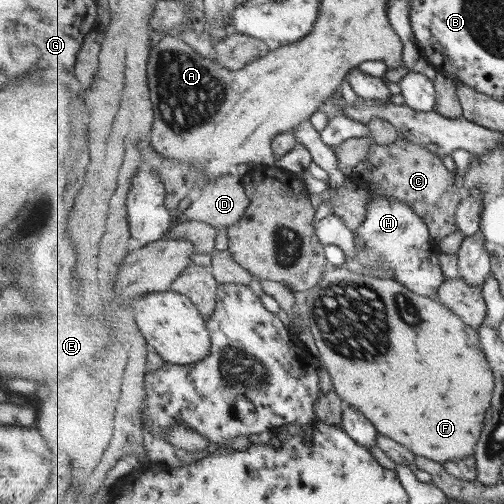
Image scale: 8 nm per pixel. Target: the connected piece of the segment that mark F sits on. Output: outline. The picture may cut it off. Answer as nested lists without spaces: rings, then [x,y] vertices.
[[[343,265],[337,268],[329,266],[324,275],[324,280],[317,284],[315,288],[306,291],[305,300],[304,317],[309,322],[309,328],[318,348],[320,364],[329,372],[333,388],[341,396],[343,403],[349,403],[355,409],[359,409],[379,428],[379,433],[387,434],[393,440],[405,444],[417,456],[444,463],[474,454],[477,443],[481,439],[479,438],[481,428],[483,428],[487,410],[491,408],[491,398],[493,398],[493,390],[495,390],[495,376],[493,376],[493,370],[489,366],[487,354],[483,352],[480,332],[477,331],[477,328],[467,324],[466,321],[443,305],[437,298],[417,294],[395,279],[384,278],[384,276],[382,278],[372,278],[371,276],[362,276],[358,273],[349,272]]]

